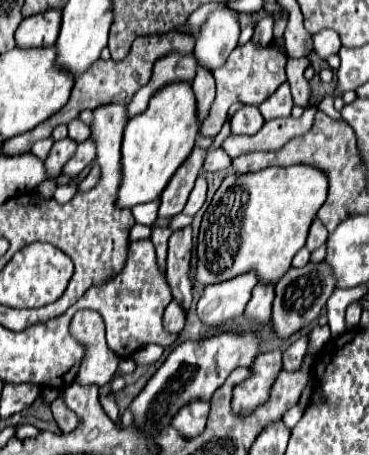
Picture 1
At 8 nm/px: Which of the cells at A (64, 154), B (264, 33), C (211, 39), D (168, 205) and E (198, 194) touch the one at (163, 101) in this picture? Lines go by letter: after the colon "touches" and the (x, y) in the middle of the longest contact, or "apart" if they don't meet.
A: apart
B: apart
C: apart
D: touches (174, 172)
E: apart

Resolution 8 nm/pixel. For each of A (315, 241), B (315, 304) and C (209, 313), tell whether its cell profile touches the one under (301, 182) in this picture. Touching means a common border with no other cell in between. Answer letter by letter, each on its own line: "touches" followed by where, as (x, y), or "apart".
A: touches (308, 231)
B: touches (282, 275)
C: touches (236, 276)

